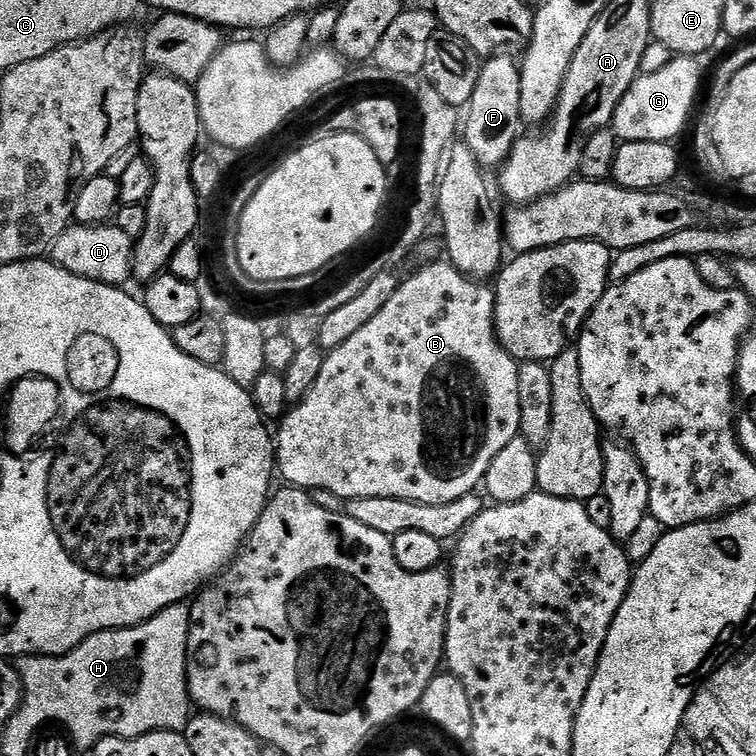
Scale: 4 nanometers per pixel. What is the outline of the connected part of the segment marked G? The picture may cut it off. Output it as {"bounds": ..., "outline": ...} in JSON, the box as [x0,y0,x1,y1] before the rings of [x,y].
{"bounds":[610,55,700,142],"outline":[[[677,55],[658,74],[639,75],[626,90],[618,110],[614,110],[610,128],[616,134],[617,141],[623,142],[662,142],[675,141],[675,136],[684,132],[688,119],[693,119],[692,107],[696,104],[696,95],[700,92],[699,59]]]}

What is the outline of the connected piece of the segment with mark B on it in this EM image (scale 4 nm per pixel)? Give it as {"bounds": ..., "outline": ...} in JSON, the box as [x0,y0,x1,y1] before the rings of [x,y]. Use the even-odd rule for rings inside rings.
{"bounds":[274,262,520,504],"outline":[[[436,262],[425,263],[428,265],[425,268],[418,269],[409,280],[407,278],[401,279],[394,298],[390,298],[390,302],[386,302],[386,306],[382,306],[382,310],[378,310],[378,314],[374,314],[374,318],[370,318],[370,322],[366,322],[366,326],[362,326],[362,330],[358,330],[358,334],[354,334],[351,338],[346,338],[346,342],[342,342],[342,346],[338,346],[334,351],[325,355],[322,374],[318,374],[318,382],[314,382],[314,386],[310,386],[310,394],[306,394],[306,398],[302,398],[298,404],[291,405],[285,411],[278,424],[280,433],[277,431],[274,436],[274,447],[276,449],[276,468],[278,469],[279,475],[281,472],[288,479],[285,481],[291,487],[303,488],[305,490],[321,488],[330,494],[334,494],[341,501],[353,500],[354,498],[402,498],[410,502],[426,502],[427,504],[454,502],[466,494],[476,492],[481,487],[486,470],[490,470],[490,462],[494,462],[494,458],[498,458],[498,453],[506,446],[506,442],[510,442],[515,436],[520,435],[518,402],[518,372],[520,364],[500,345],[500,341],[496,339],[495,291],[487,283],[473,280],[471,276],[463,276],[451,262],[443,262],[444,264],[432,263]]]}

